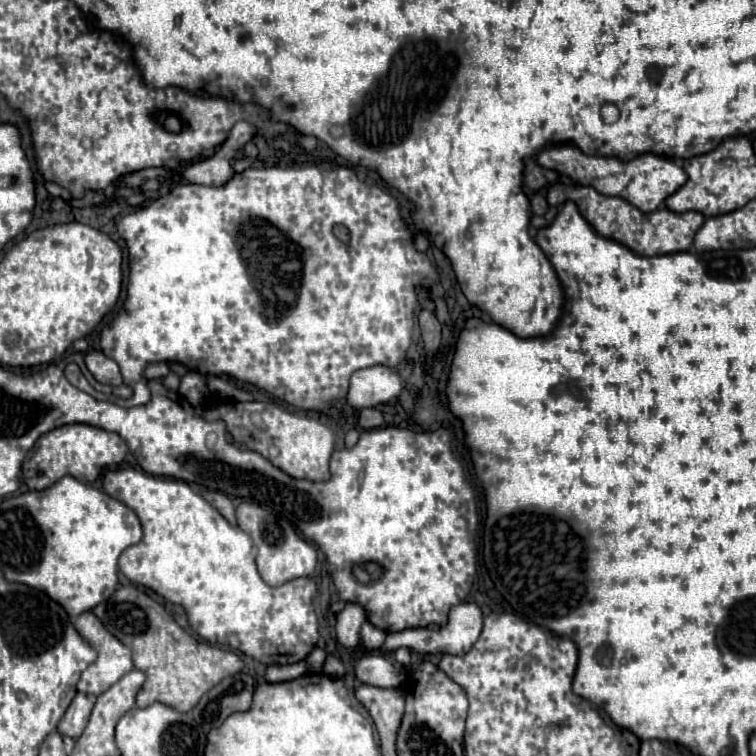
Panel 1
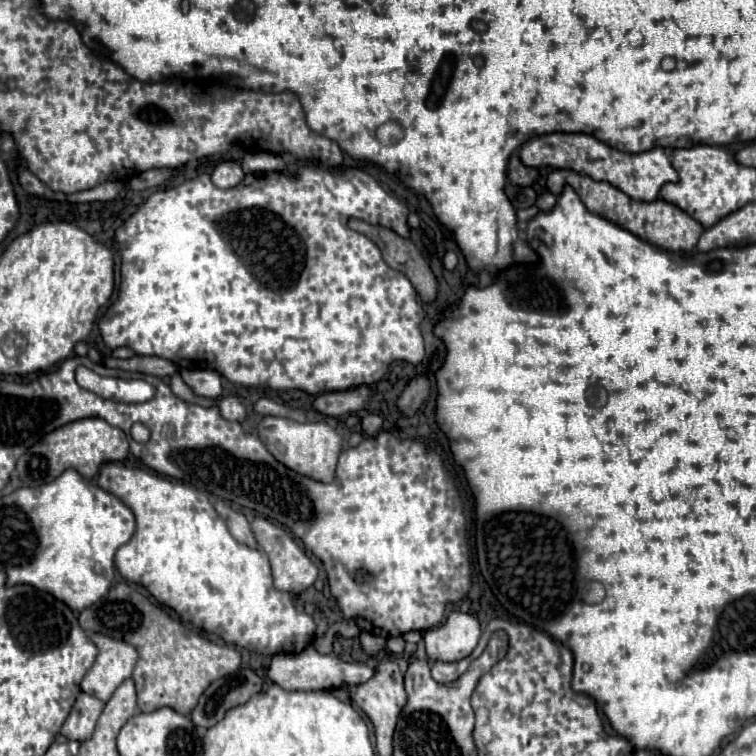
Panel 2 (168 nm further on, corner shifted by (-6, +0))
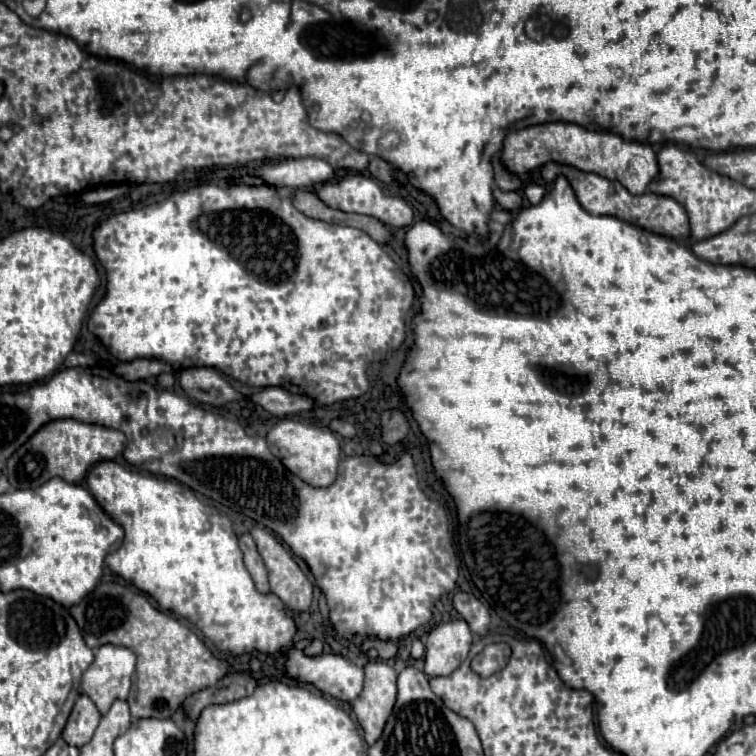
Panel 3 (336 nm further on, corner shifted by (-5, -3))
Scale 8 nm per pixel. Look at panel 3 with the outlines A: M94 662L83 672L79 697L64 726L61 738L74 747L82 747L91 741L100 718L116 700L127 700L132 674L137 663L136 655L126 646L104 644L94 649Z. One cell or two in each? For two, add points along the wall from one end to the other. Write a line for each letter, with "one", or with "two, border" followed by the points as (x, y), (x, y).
A: two, border (80, 693), (84, 693), (93, 702), (102, 716)

